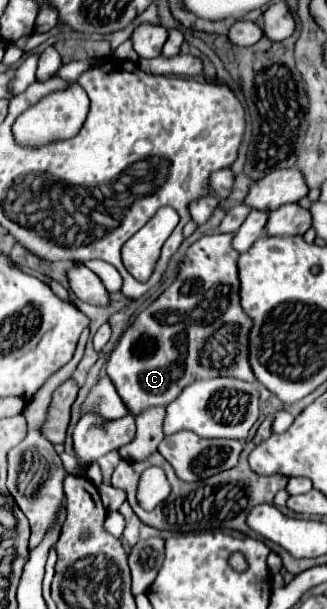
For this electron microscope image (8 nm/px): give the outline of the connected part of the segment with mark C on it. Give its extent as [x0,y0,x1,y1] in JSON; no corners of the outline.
[107,233,255,415]

